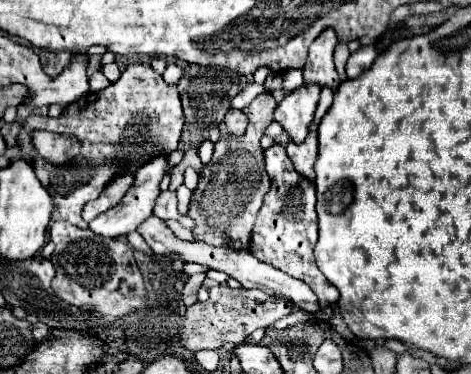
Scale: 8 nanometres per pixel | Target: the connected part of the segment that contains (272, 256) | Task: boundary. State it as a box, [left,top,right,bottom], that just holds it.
[251,143,339,321]

